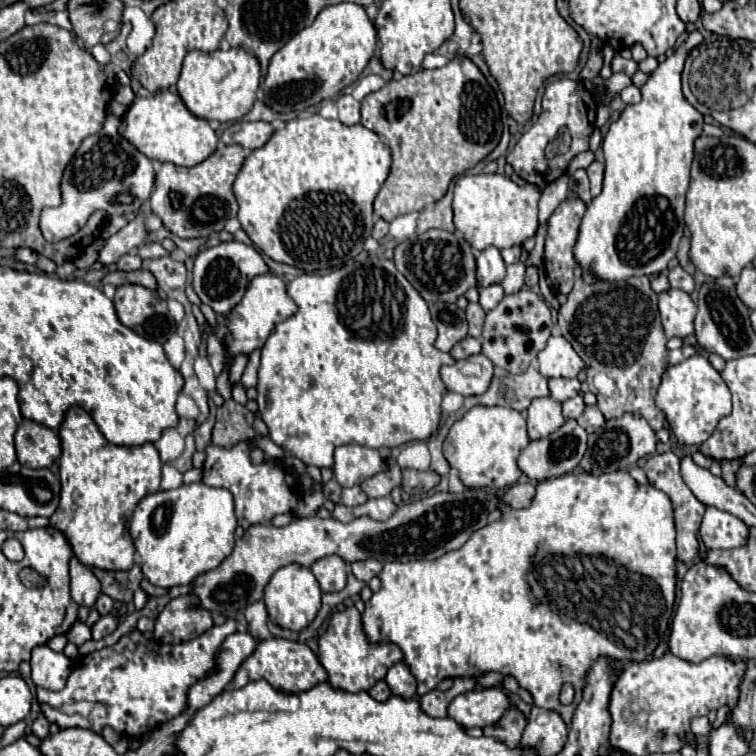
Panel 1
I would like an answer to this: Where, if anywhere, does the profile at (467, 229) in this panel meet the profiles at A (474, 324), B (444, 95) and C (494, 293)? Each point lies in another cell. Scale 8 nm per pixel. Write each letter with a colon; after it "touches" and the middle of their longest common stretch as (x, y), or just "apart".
A: apart
B: touches (458, 176)
C: apart

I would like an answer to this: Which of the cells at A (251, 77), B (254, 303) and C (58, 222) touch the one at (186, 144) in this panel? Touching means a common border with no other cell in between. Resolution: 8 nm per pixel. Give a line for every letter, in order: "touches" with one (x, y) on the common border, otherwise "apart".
A: touches (191, 112)
B: apart
C: touches (131, 143)

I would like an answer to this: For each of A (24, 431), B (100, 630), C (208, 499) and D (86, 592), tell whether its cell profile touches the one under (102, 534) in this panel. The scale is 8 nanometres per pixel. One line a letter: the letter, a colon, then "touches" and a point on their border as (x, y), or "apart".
A: touches (60, 443)
B: apart
C: touches (131, 519)
D: touches (81, 563)

